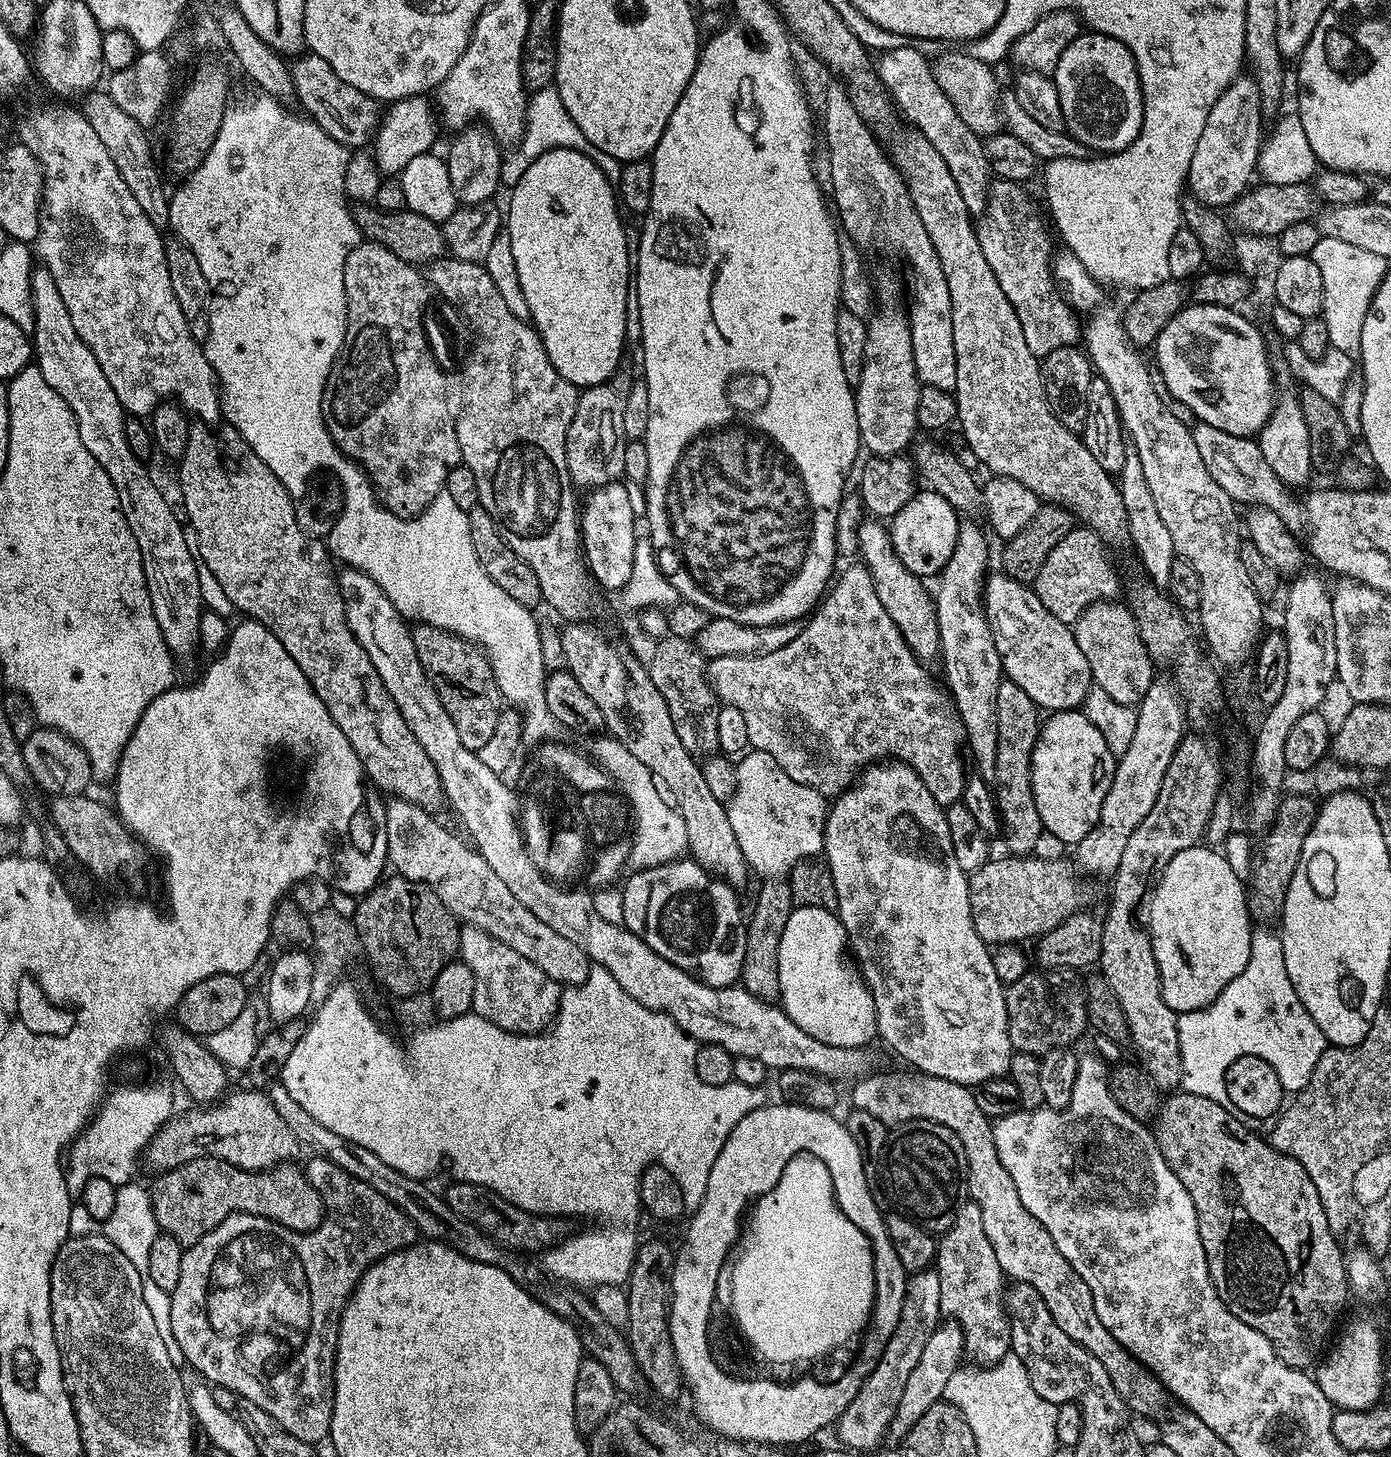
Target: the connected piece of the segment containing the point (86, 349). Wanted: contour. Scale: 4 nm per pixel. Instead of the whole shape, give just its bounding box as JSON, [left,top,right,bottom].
[30,266,204,657]

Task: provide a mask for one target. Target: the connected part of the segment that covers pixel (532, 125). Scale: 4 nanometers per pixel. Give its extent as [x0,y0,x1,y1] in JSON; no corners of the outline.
[501,86,622,190]

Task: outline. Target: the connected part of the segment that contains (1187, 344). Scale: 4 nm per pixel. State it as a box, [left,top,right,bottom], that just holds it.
[1154,303,1278,438]

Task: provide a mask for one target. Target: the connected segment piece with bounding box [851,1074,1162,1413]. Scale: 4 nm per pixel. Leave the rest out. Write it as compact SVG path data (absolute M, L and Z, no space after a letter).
M923 1074L872 1075L857 1079L851 1085L851 1107L866 1110L866 1114L871 1114L878 1118L878 1122L889 1126L908 1124L911 1120L929 1120L952 1131L958 1142L962 1142L968 1163L968 1194L971 1203L982 1210L982 1227L986 1230L986 1238L990 1238L990 1246L994 1246L994 1258L998 1258L998 1266L1005 1277L1017 1284L1034 1286L1038 1298L1042 1298L1050 1310L1050 1318L1054 1318L1057 1326L1067 1336L1074 1338L1078 1346L1094 1354L1102 1366L1106 1366L1110 1382L1114 1382L1114 1390L1118 1390L1133 1413L1154 1411L1160 1404L1160 1381L1111 1336L1102 1322L1098 1322L1090 1286L1078 1278L1070 1262L1058 1254L1050 1234L1046 1234L1043 1226L1028 1213L1026 1206L1022 1206L1022 1198L1018 1198L1014 1180L1010 1174L1006 1174L1006 1166L1002 1166L998 1158L992 1133L993 1121L976 1103L975 1091L967 1084Z

